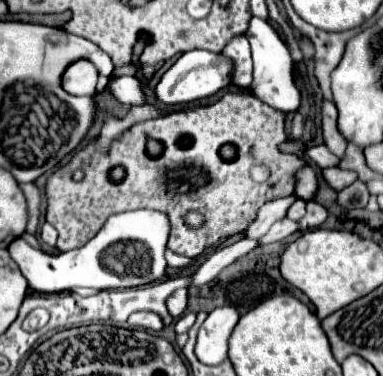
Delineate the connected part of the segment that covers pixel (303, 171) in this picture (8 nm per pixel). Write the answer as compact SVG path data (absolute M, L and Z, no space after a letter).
M303 166L295 172L295 196L311 200L317 190L317 176L311 166Z

